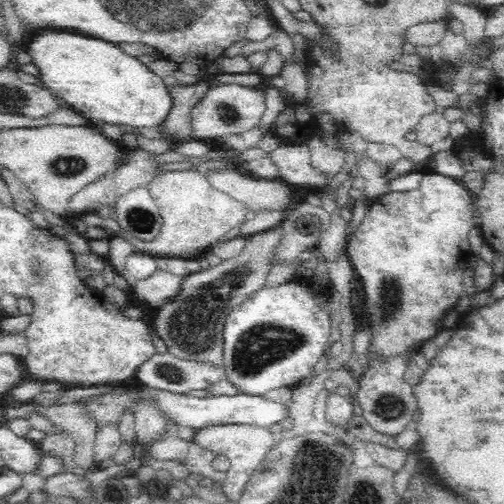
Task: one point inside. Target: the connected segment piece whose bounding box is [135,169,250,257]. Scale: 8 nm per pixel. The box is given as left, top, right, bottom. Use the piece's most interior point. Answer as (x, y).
(195, 214)

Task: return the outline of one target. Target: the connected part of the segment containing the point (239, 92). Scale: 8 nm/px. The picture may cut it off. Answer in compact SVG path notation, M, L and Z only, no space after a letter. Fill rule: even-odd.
M218 84L205 92L196 105L191 109L190 134L188 140L219 139L230 134L242 134L254 128L265 112L265 92L255 87L240 84Z

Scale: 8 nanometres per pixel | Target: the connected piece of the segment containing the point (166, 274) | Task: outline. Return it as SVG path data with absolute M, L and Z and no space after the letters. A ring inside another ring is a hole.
M164 268L156 269L148 278L133 282L134 294L146 301L150 308L160 309L171 302L182 286L183 277L172 274Z

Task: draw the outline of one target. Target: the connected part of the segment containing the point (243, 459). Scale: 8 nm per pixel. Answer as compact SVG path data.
M228 422L228 424L210 424L197 430L198 443L211 449L215 454L226 456L231 462L230 468L226 471L222 488L230 501L237 501L242 494L244 484L246 484L251 472L262 462L262 459L272 450L278 440L270 432L268 426L250 424L248 422Z

